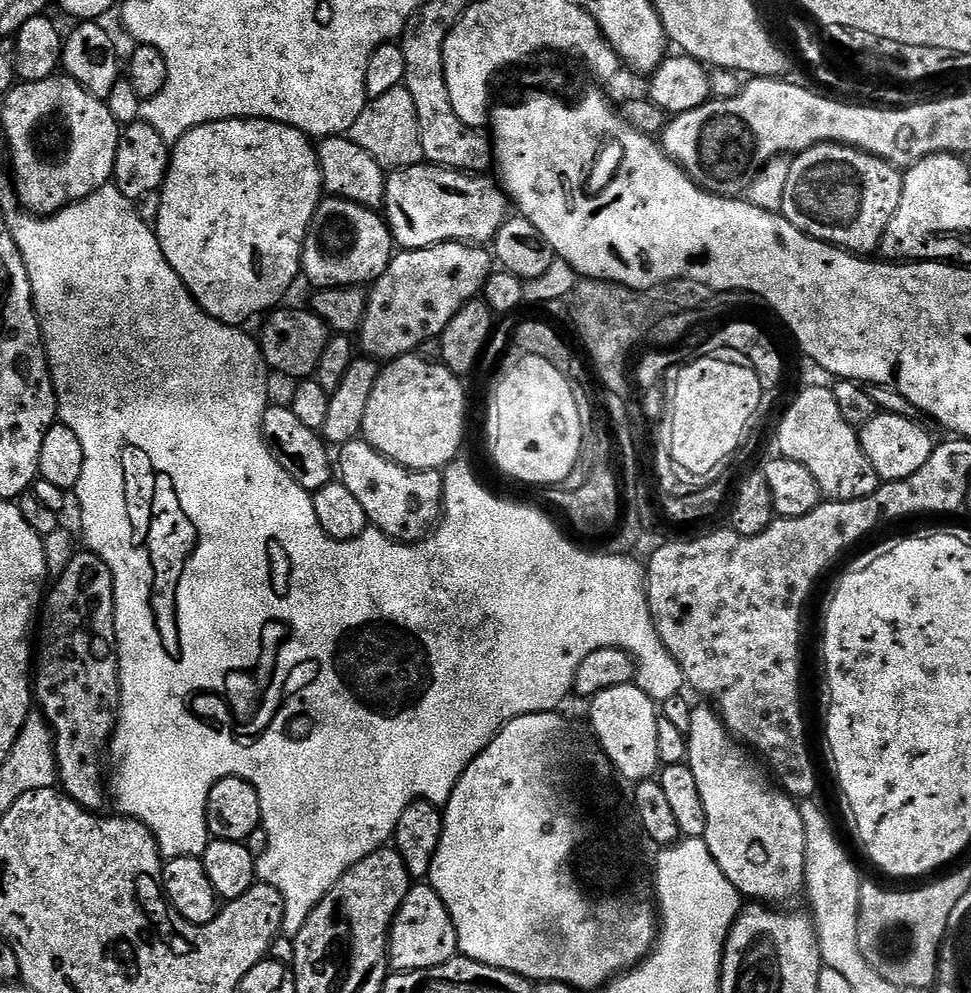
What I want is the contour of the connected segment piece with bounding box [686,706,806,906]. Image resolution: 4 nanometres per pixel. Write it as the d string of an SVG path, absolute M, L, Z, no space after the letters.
M693 707L688 742L687 763L694 770L698 791L702 793L702 806L706 806L706 830L703 839L722 874L740 891L741 897L752 902L763 902L768 906L784 906L787 900L805 891L804 851L806 834L802 826L802 814L797 801L783 788L777 786L766 775L765 769L755 764L749 753L734 739L715 707Z

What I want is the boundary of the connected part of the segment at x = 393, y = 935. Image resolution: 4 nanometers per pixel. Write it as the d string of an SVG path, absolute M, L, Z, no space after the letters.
M413 883L388 933L388 963L393 973L417 972L438 966L457 955L454 922L432 885Z

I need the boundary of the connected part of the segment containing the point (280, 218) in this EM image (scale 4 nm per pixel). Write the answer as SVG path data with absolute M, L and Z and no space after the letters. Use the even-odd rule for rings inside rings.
M215 120L190 130L171 145L168 173L164 176L164 187L158 193L160 205L156 208L154 231L162 246L162 254L166 254L166 262L170 262L174 274L182 278L182 282L188 287L188 293L199 302L200 307L224 324L240 326L245 323L243 320L248 320L259 312L267 313L275 309L283 301L280 299L291 290L296 276L298 280L308 227L312 224L316 207L320 205L324 195L324 175L320 169L320 159L316 157L313 141L303 132L273 120Z

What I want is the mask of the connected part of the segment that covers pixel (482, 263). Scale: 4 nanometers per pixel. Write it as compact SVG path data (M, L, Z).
M467 242L435 244L433 248L414 248L400 250L393 255L388 269L375 277L367 293L368 305L364 321L360 324L358 344L365 348L369 357L380 362L391 362L399 356L415 353L427 340L439 338L446 330L447 324L460 310L484 291L484 284L494 270L494 260L489 249L473 246Z

